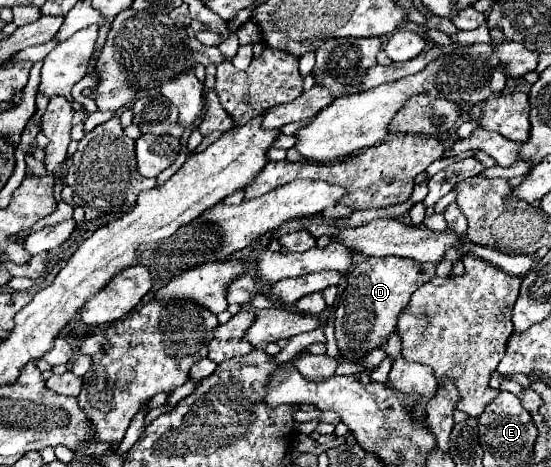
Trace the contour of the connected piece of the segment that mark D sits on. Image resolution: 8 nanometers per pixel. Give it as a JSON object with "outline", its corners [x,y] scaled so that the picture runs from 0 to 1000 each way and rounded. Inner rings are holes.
{"outline":[[[662,550],[630,589],[630,615],[608,666],[608,722],[626,773],[644,773],[673,747],[691,743],[717,709],[724,670],[739,657],[746,627],[789,593],[789,567],[757,563],[739,550]]]}

